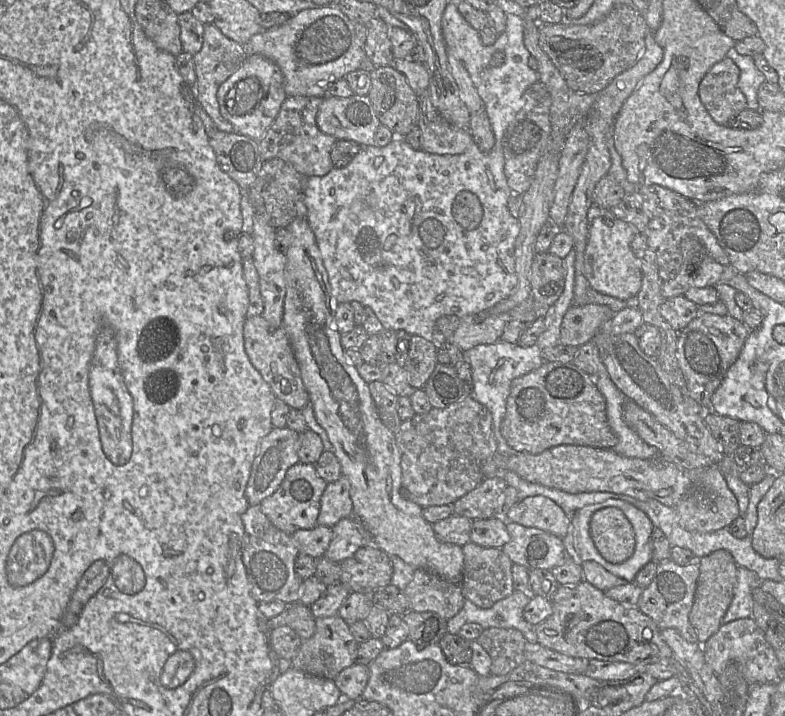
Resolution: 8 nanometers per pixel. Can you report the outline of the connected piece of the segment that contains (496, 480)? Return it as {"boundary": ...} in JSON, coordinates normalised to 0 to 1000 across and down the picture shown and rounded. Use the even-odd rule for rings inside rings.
{"boundary":[[[638,665],[617,668],[605,683],[577,703],[577,716],[600,726],[637,721],[638,697],[645,680],[645,672]]]}

